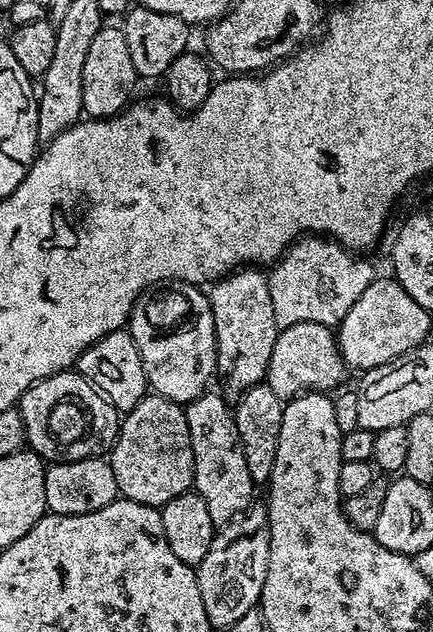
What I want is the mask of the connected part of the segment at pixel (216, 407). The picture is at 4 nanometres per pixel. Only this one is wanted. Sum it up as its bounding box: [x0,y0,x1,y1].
[184,393,256,528]

